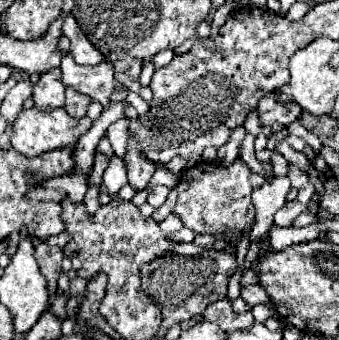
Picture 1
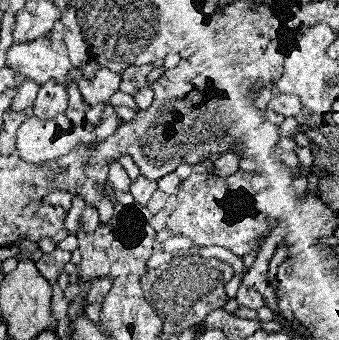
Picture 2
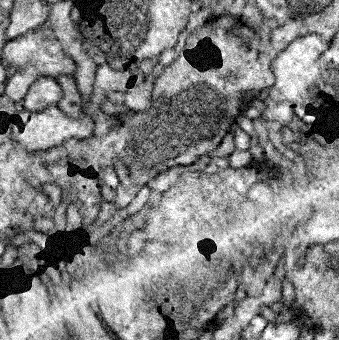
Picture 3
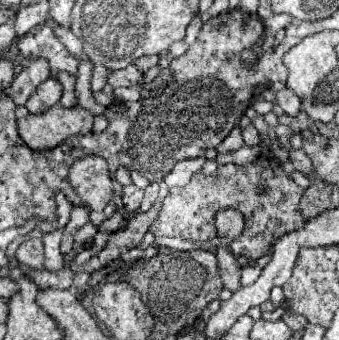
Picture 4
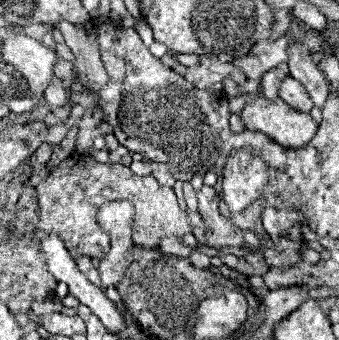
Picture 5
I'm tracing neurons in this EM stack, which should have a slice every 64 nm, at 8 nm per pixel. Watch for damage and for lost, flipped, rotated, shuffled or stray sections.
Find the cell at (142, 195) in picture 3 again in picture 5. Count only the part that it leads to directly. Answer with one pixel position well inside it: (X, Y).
(189, 197)

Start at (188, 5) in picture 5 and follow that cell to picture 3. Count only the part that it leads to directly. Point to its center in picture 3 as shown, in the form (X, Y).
(137, 7)

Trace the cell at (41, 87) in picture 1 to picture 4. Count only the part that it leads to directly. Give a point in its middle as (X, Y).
(50, 93)

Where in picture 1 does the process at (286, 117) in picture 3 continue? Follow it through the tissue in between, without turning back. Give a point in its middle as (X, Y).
(286, 114)

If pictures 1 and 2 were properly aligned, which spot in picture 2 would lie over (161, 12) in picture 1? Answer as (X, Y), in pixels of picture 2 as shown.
(165, 18)

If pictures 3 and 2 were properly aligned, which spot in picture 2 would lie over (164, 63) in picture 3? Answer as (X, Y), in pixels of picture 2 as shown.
(171, 65)

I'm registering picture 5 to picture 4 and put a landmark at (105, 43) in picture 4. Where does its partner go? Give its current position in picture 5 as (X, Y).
(231, 38)

